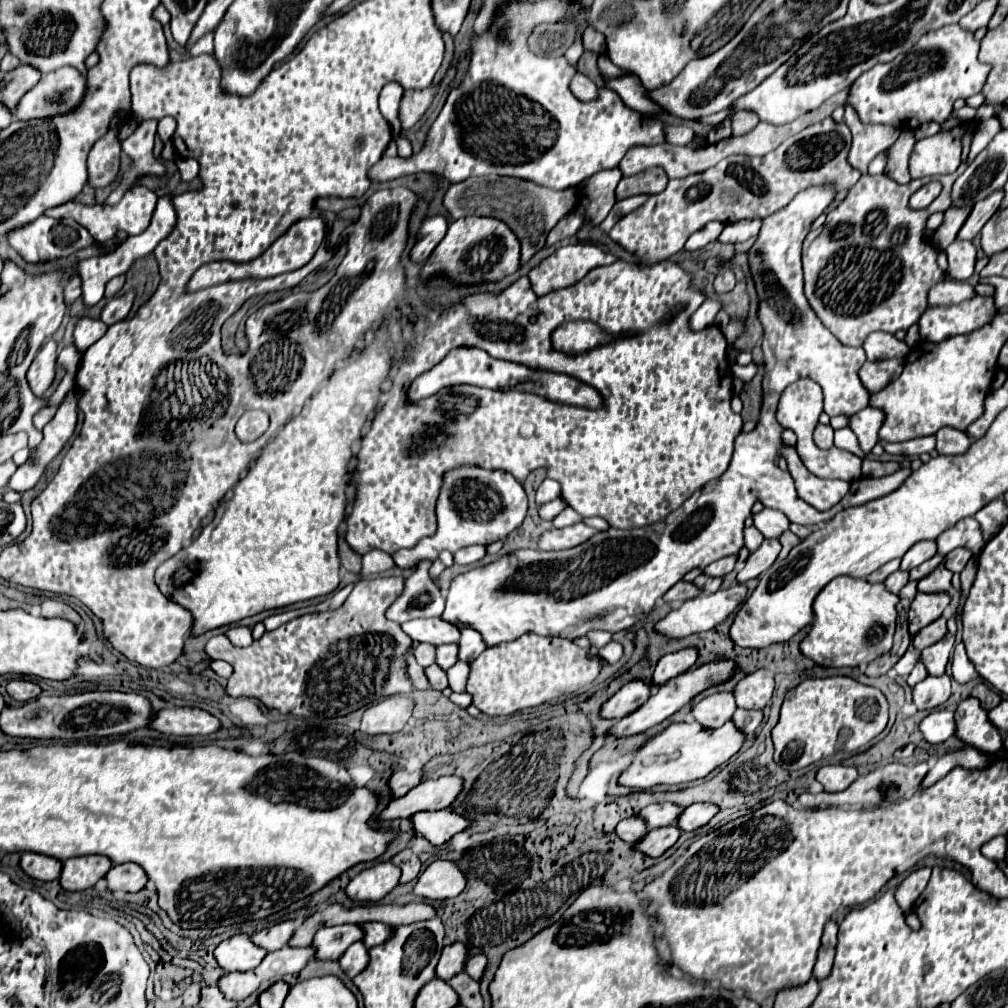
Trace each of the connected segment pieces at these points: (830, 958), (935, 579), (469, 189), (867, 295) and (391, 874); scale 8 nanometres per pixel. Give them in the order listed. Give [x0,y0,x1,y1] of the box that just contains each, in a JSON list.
[[814,921,838,979],[918,565,952,593],[444,177,576,263],[802,105,1002,347],[346,861,400,901]]

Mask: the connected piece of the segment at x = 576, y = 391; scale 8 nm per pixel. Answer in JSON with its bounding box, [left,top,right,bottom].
[406,347,604,409]

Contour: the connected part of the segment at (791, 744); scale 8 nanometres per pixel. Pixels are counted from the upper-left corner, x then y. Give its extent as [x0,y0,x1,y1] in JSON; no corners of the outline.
[772,677,888,771]

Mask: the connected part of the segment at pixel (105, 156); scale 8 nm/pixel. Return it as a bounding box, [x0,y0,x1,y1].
[88,129,121,189]

